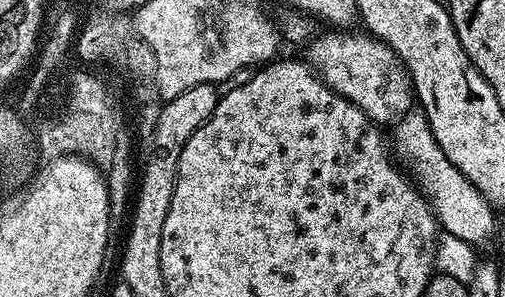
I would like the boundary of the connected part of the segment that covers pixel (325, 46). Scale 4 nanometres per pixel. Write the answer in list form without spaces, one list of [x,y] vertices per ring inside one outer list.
[[[338,31],[317,34],[304,45],[305,64],[309,65],[326,86],[339,93],[369,120],[397,122],[412,105],[412,82],[402,60],[384,42],[367,34],[340,35]]]

